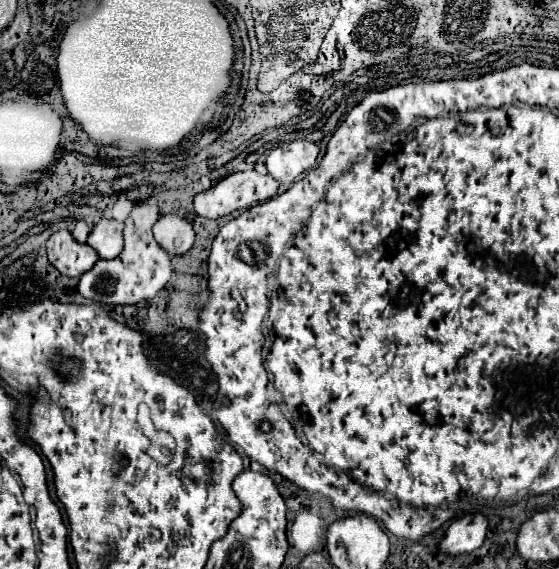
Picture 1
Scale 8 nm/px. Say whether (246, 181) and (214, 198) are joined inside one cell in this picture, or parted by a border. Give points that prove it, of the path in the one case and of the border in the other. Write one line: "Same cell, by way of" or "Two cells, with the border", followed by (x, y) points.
Same cell, by way of (240, 189)

